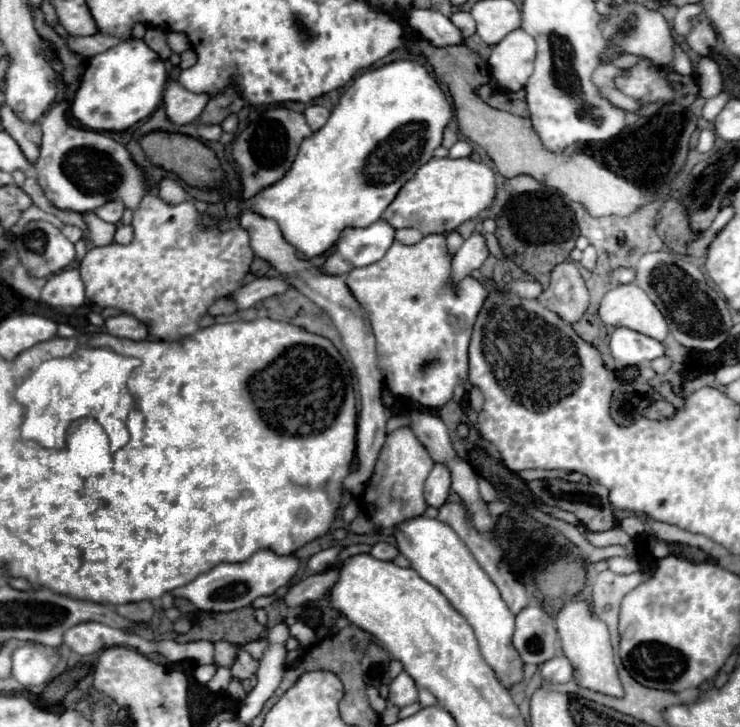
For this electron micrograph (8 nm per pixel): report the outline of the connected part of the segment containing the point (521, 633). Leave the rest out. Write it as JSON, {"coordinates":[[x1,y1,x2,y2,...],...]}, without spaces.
{"coordinates":[[539,604,527,606,521,614,517,614,513,646,525,664,539,666,551,660,557,652,555,620]]}

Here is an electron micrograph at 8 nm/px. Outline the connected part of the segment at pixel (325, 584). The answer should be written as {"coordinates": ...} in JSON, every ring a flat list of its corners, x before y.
{"coordinates":[[331,568,321,574,313,574,305,578,303,582,289,588,285,600,289,606,299,606,309,600,321,600,329,594,329,590,335,586,335,580,339,578,339,568]]}

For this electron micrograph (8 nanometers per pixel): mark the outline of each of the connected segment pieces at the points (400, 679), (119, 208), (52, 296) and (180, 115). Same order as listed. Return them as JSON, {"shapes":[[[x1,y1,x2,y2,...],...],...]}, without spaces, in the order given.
{"shapes":[[[401,672,391,684,389,684,389,696,387,700,397,706,397,708,403,708,403,706,409,706,413,702,417,702,417,686,415,682,411,680,411,676,407,672]],[[109,200,107,204,103,204,103,208,97,208,95,214,105,220,105,222,111,222,111,224,117,224,123,216,125,208,123,208,123,202,121,200]],[[63,270,53,274,41,290,41,300,49,306,81,306,85,302,85,286,79,270]],[[169,82,163,94,163,104,173,124,191,124,205,108,211,96,185,90,179,82]]]}

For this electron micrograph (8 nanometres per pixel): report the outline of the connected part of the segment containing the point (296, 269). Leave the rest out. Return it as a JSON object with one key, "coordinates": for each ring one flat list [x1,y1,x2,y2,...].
{"coordinates":[[247,210,239,216,239,222,241,222,241,228,249,232,251,250,255,252,255,256,269,262,281,274,281,278,287,278,287,282,293,288,297,288,311,302,315,302,319,308,323,308,329,314,329,318,333,320,339,334,341,334,343,346,347,348,349,358,355,366,355,374,357,374,357,380,359,380,359,392,361,392,361,414,359,414,359,422,357,422,359,424,357,426,359,466,357,466,357,472,351,472,343,480,343,488,351,490,353,494,363,494,363,490,367,488,367,482,373,474,375,462,379,458,381,446,385,442,385,422,389,418,387,408,383,406,383,400,381,400,383,378,379,374,377,360,375,360,375,336,371,332,371,322,367,320,367,312,363,312,363,308,359,308,359,302,355,300,355,296,351,296,351,290,345,284,345,276,327,276,327,272,323,272,321,268,313,266,307,260,297,258,295,248,283,238,275,220,267,220,267,218]]}

